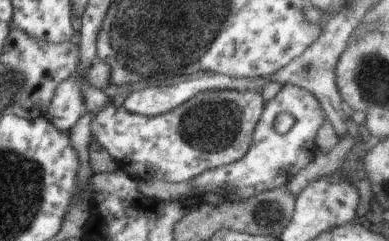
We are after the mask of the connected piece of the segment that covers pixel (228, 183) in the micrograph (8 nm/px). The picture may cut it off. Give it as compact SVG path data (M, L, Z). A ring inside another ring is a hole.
M284 84L273 98L266 101L261 115L254 127L248 150L238 160L225 164L220 169L204 171L191 179L191 192L198 195L212 188L221 189L219 200L224 204L240 203L241 200L261 192L286 186L287 182L299 170L302 170L315 155L314 143L316 130L326 120L318 101L303 88ZM290 110L294 124L283 135L274 132L274 119L281 113Z

